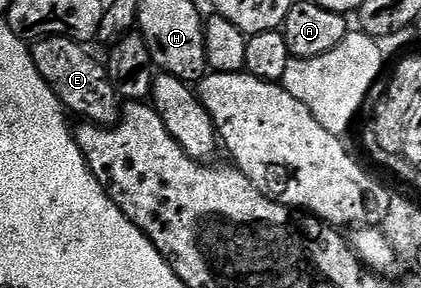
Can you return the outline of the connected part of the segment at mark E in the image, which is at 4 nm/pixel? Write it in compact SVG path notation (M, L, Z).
M38 38L32 43L35 68L43 80L59 96L70 115L78 114L81 120L95 126L112 126L117 121L123 102L111 84L109 71L88 54L86 47L70 38Z

